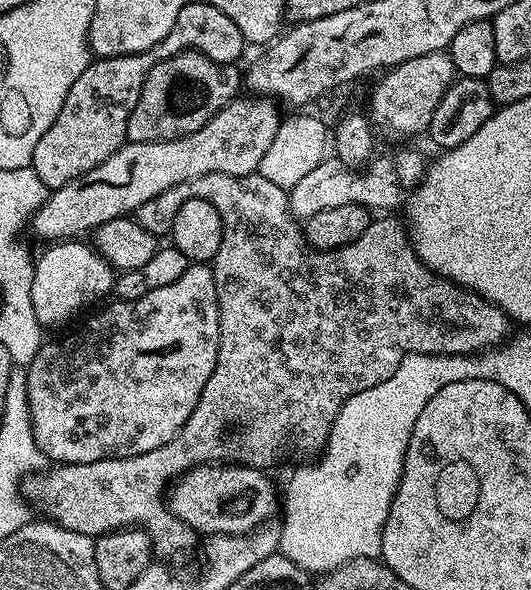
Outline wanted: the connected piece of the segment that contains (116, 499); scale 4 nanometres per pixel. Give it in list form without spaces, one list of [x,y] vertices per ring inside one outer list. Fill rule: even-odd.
[[[212,172],[200,176],[196,180],[188,180],[182,184],[182,190],[195,190],[196,198],[208,200],[220,212],[222,221],[222,243],[216,252],[212,263],[216,292],[218,293],[218,323],[220,336],[218,337],[218,359],[216,368],[212,368],[212,376],[208,376],[208,384],[204,384],[204,392],[200,392],[200,400],[188,416],[188,420],[180,428],[180,432],[168,444],[156,448],[152,452],[144,452],[127,458],[105,458],[88,464],[54,464],[39,473],[31,474],[25,479],[24,494],[35,507],[43,510],[45,517],[57,526],[68,528],[72,532],[80,532],[97,536],[111,534],[114,530],[127,528],[141,528],[145,530],[152,543],[152,550],[159,559],[172,560],[177,554],[186,554],[194,546],[196,532],[188,524],[184,524],[170,511],[164,495],[168,487],[175,480],[187,474],[192,466],[203,464],[237,464],[239,466],[253,466],[255,468],[270,468],[274,461],[286,450],[289,442],[302,454],[310,454],[313,450],[321,451],[330,438],[330,427],[334,425],[340,408],[352,396],[388,380],[392,372],[409,354],[476,354],[480,350],[489,350],[491,346],[503,345],[511,337],[512,320],[496,304],[484,300],[479,294],[464,290],[455,282],[441,278],[432,272],[419,260],[410,243],[407,227],[394,216],[378,216],[364,228],[364,232],[352,244],[344,244],[335,250],[315,250],[311,248],[300,225],[299,219],[290,213],[290,196],[287,187],[272,184],[272,180],[264,180],[264,176],[257,172],[236,176],[224,176],[224,172]]]

